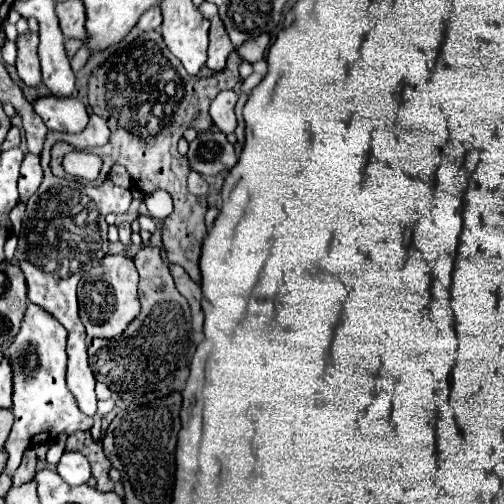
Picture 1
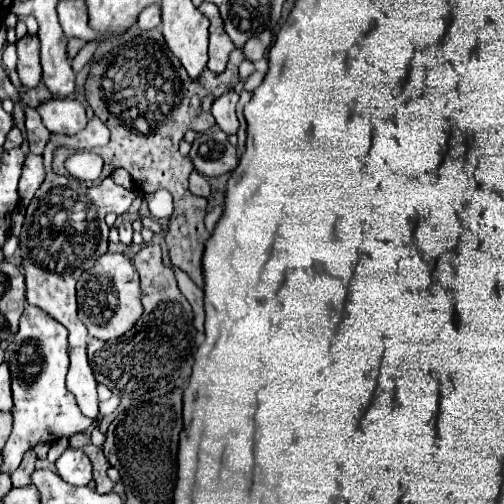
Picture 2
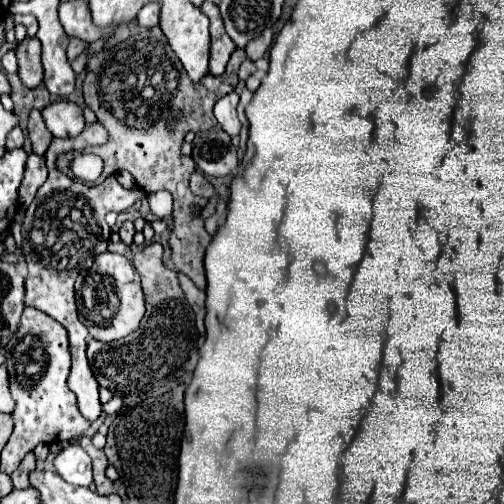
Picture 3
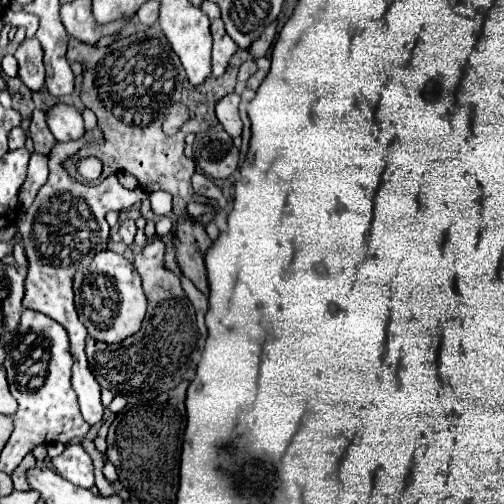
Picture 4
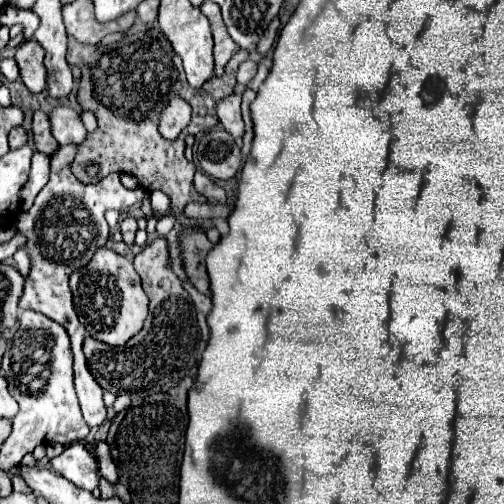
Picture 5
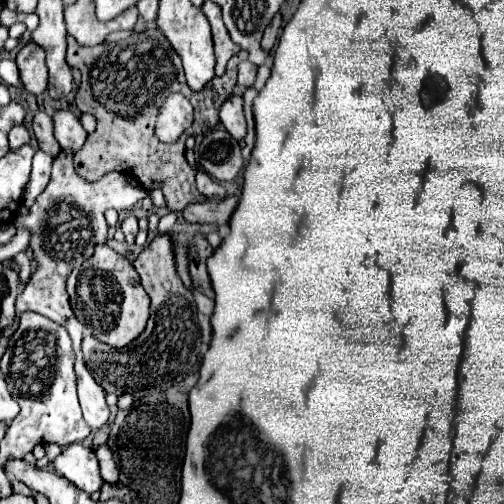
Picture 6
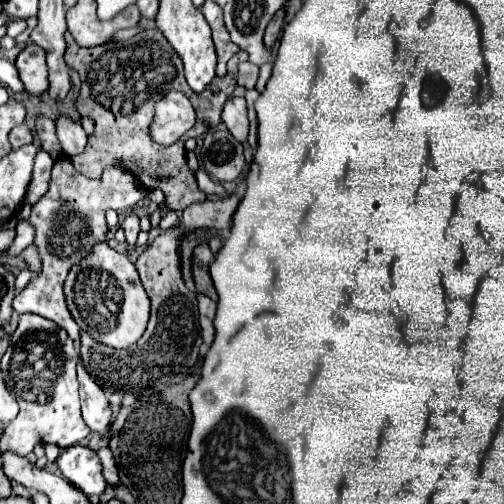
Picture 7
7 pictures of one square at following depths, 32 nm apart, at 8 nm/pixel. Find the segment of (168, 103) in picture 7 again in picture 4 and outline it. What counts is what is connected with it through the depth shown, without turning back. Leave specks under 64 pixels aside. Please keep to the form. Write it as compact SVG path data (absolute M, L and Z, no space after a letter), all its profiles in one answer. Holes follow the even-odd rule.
M174 102L166 108L166 116L162 122L162 130L166 136L174 136L188 122L188 108L182 102Z

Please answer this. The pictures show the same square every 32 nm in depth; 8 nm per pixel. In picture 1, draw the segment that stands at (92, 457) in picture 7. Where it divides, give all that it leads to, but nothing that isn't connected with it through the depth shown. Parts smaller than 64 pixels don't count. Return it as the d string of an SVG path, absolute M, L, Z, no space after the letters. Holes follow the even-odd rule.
M64 452L58 466L58 474L72 486L86 484L90 480L90 462L80 452Z

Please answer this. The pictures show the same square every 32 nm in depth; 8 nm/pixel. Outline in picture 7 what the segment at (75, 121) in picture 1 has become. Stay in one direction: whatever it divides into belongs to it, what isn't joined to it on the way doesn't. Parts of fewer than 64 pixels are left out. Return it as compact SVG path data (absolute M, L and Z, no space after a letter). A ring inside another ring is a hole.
M68 116L58 118L56 122L56 134L60 138L62 150L66 156L76 156L80 152L84 152L86 142L88 142L88 134L84 132L84 128L76 122L72 122Z

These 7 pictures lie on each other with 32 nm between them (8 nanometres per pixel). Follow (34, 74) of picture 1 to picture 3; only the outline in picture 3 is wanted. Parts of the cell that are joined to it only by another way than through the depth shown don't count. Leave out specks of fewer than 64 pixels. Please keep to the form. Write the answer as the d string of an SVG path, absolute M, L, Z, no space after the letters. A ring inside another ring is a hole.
M24 38L16 48L18 76L28 88L38 88L44 78L44 68L40 62L40 42L36 38Z

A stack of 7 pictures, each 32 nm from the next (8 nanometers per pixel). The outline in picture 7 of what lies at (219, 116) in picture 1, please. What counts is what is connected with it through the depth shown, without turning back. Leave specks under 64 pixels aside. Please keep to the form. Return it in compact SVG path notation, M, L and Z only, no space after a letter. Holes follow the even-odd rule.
M230 98L228 104L224 104L222 120L236 136L236 140L246 142L248 138L248 114L246 114L246 100L244 98Z

